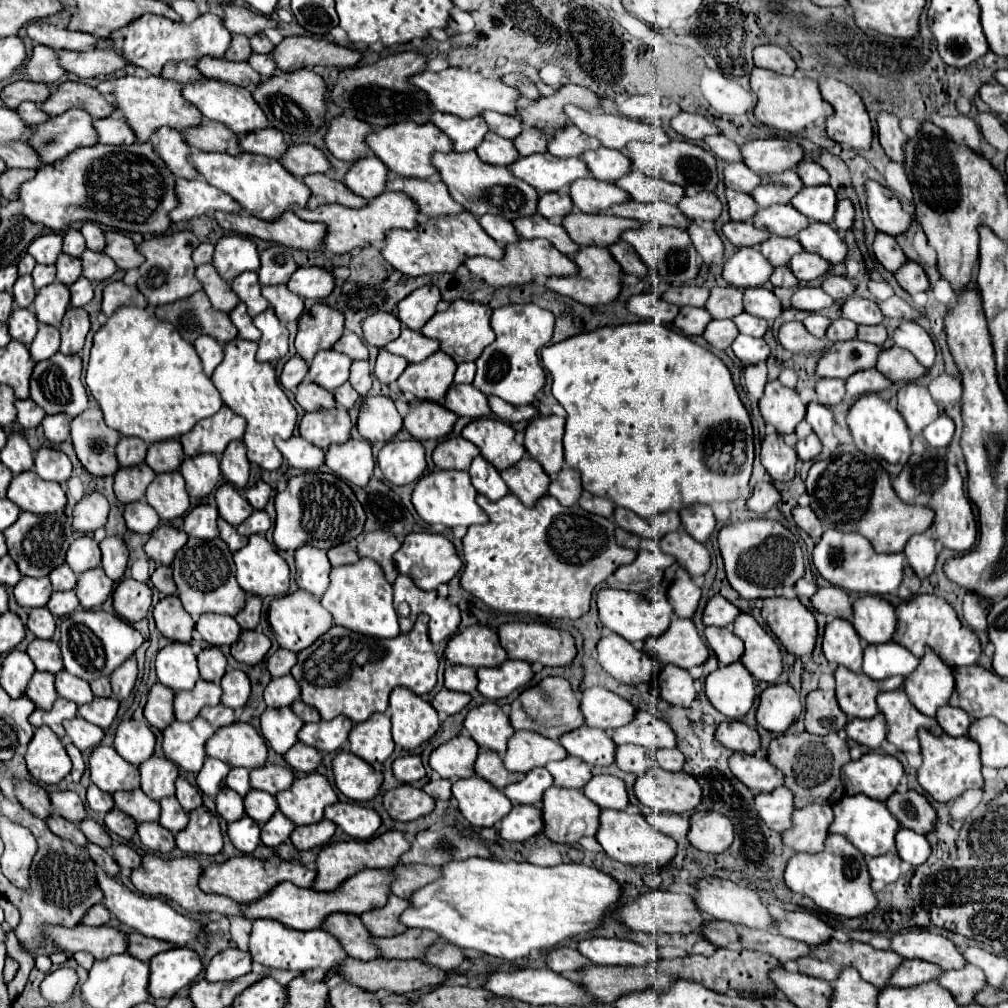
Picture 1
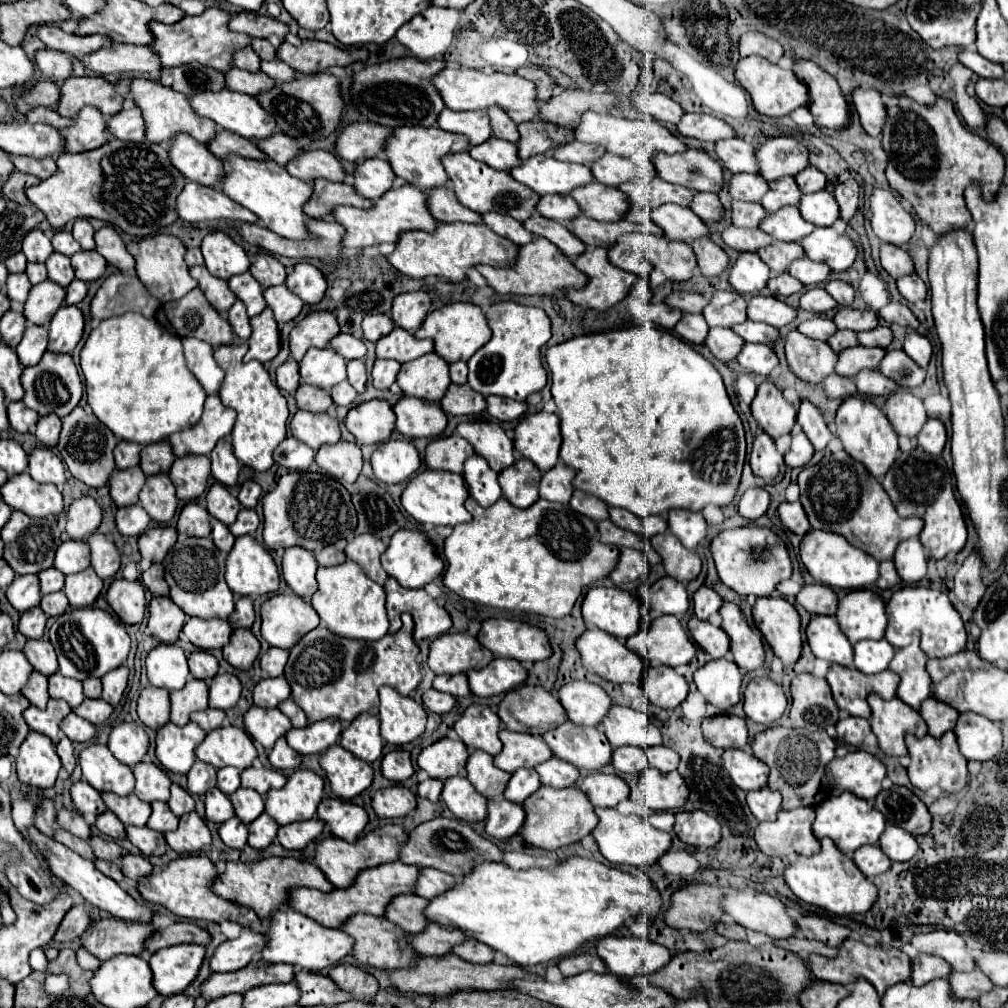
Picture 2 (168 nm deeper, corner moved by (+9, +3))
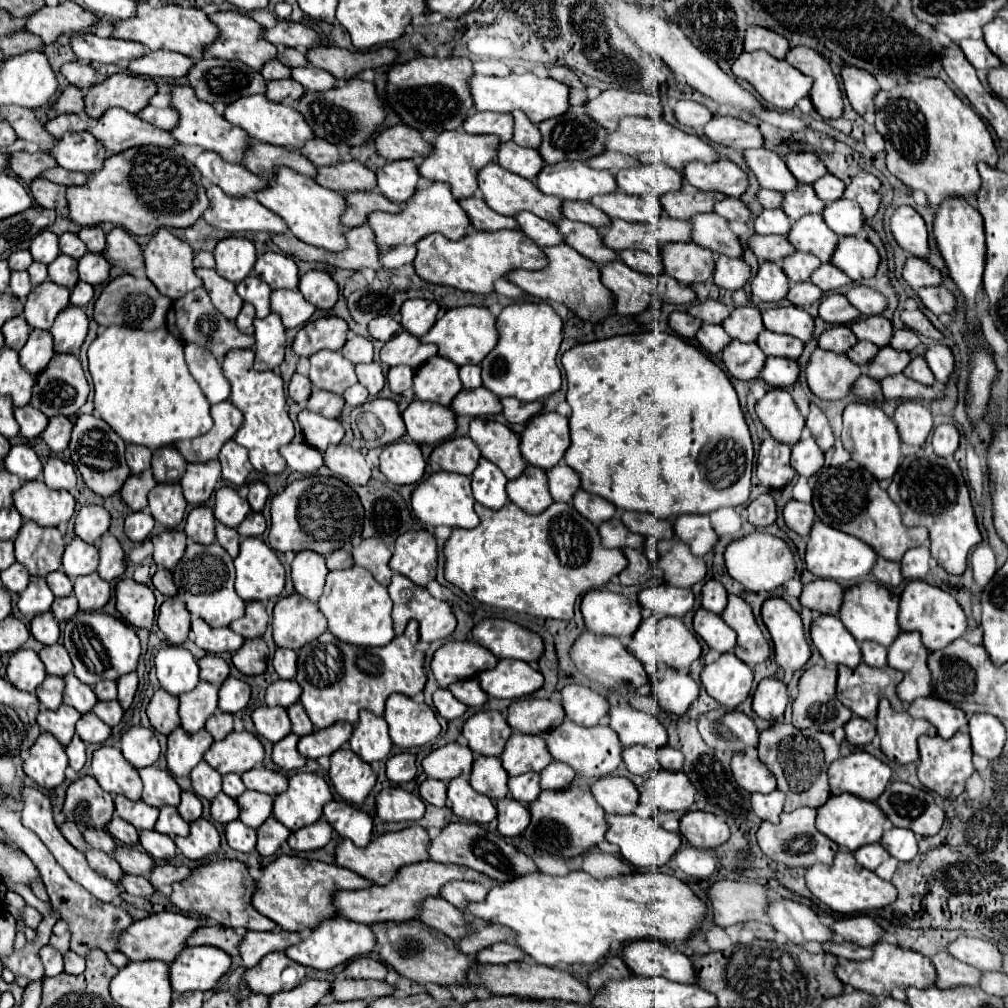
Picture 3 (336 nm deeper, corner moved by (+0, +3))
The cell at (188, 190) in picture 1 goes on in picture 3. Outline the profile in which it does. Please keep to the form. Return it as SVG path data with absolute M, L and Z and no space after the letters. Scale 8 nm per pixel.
M216 185L208 187L206 195L210 199L210 207L204 213L204 219L212 227L230 233L244 233L244 231L266 231L270 235L288 233L288 225L284 223L284 219L266 209L254 197L232 199L224 195L224 191Z

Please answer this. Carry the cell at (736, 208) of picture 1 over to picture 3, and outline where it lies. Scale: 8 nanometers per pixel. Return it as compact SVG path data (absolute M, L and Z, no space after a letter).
M764 209L754 219L754 229L760 235L786 235L790 227L790 219L782 209Z

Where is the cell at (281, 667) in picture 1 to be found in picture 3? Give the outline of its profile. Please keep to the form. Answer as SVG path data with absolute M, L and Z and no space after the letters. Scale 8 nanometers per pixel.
M276 649L272 659L272 667L280 679L294 679L296 677L296 659L298 655L292 649Z

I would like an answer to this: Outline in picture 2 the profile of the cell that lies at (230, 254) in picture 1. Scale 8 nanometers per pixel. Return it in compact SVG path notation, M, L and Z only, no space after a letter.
M215 231L203 239L201 253L209 273L219 279L229 279L249 269L249 257L243 247L221 231Z

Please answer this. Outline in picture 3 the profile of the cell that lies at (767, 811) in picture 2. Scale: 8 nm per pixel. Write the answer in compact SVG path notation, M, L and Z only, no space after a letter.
M774 789L772 793L754 793L752 795L752 811L762 819L762 821L770 821L770 823L778 823L780 813L782 813L782 805L784 805L784 795L782 791Z

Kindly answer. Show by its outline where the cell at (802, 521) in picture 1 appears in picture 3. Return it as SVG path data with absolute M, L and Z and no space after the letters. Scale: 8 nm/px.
M788 501L784 507L784 521L788 529L796 531L800 537L808 537L810 527L814 523L814 509L810 503Z

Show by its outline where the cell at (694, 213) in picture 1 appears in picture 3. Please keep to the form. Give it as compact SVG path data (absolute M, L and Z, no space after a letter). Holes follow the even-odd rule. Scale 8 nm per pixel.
M726 197L724 201L718 201L714 205L714 213L722 215L724 219L728 219L730 229L739 236L747 232L748 226L746 221L752 219L750 209L740 199L734 199L734 197ZM736 221L744 221L744 231L741 223L738 223L739 225L737 226Z

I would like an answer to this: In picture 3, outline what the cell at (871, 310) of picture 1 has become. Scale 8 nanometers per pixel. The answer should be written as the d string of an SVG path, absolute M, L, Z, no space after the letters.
M874 315L874 317L862 317L852 325L852 331L858 339L866 339L874 345L886 347L892 339L892 323L888 319L884 319L882 315Z

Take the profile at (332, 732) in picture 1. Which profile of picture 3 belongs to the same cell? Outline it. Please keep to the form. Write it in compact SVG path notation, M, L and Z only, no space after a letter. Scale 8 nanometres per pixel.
M338 721L326 729L320 729L310 735L300 737L298 751L306 759L318 759L322 755L332 755L350 739L350 735L352 735L352 725Z

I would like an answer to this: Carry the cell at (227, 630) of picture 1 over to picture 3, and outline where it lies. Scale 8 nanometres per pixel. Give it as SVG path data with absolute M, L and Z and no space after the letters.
M200 617L192 619L192 631L194 631L194 637L196 637L194 639L196 645L202 647L208 653L224 653L224 651L228 651L228 653L234 655L244 643L244 639L240 635L236 635L230 627L214 629L206 621L202 621Z

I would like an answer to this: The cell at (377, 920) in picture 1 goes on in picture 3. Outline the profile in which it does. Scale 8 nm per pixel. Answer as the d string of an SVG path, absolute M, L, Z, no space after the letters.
M428 897L420 907L418 919L452 939L460 939L462 935L466 935L466 927L468 927L464 913L456 909L452 903L446 903L446 899L442 897Z

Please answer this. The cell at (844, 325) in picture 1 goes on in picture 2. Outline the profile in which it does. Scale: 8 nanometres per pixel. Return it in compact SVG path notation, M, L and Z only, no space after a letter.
M837 329L835 335L833 335L833 339L829 339L827 343L831 345L831 349L833 349L835 353L839 353L839 351L845 349L845 347L859 345L859 341L857 341L857 337L855 337L855 331L845 331L845 329Z

